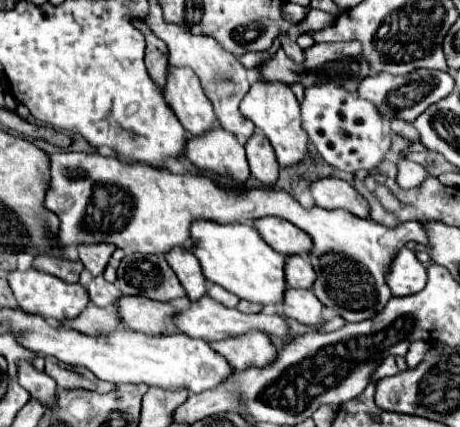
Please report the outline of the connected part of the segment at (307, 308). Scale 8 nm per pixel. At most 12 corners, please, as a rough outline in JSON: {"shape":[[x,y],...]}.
{"shape":[[288,289],[284,315],[304,325],[324,323],[322,301],[306,289]]}

